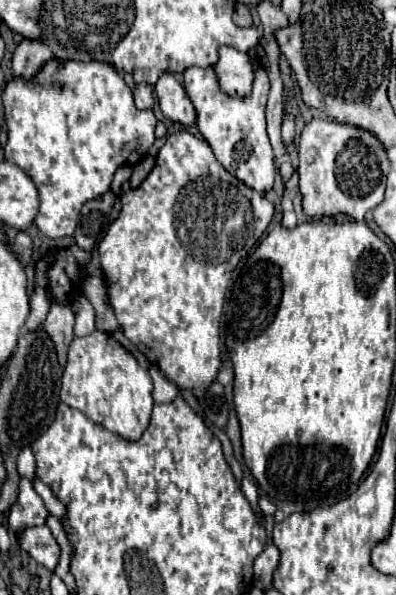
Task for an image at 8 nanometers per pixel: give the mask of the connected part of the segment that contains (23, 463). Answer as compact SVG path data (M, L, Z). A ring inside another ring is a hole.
M23 448L19 452L17 470L19 470L19 476L27 476L29 480L35 476L35 458L33 458L33 452L29 448Z

